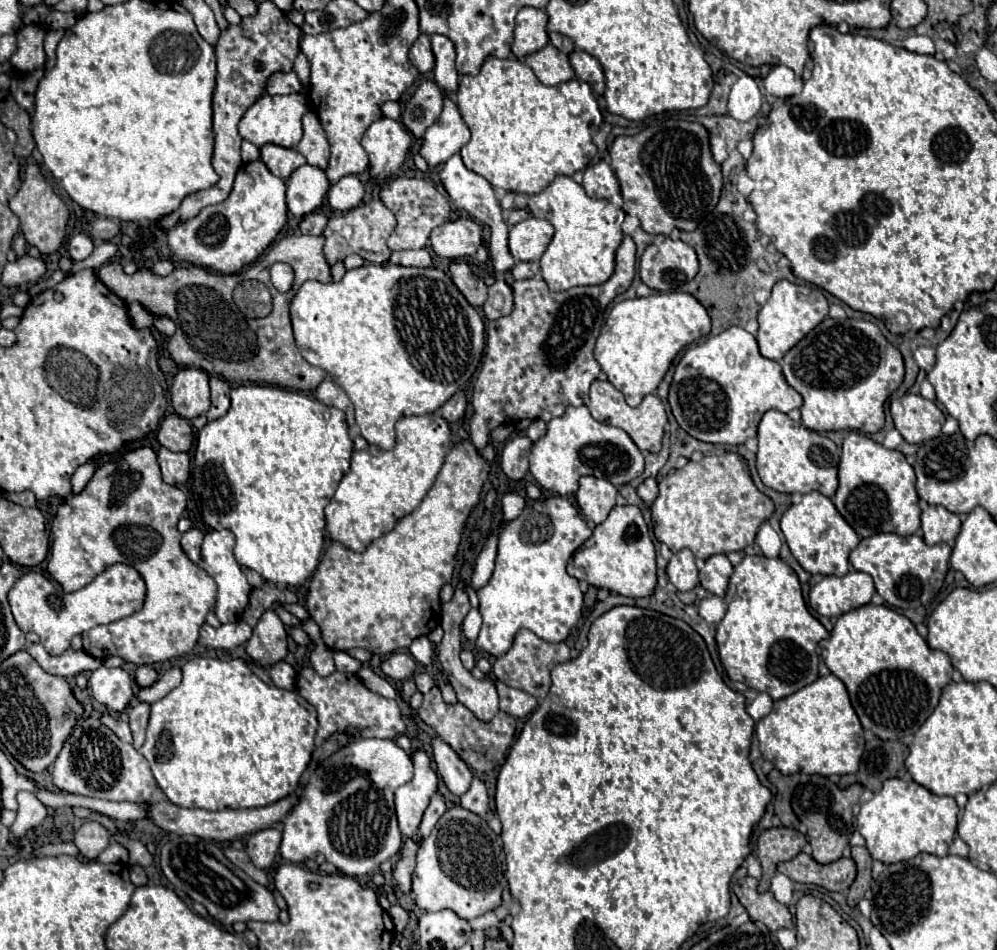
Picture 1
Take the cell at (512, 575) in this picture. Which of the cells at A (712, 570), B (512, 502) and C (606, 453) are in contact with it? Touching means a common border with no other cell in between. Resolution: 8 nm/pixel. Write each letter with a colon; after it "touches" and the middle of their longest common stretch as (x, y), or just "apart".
A: apart
B: touches (517, 516)
C: touches (557, 495)

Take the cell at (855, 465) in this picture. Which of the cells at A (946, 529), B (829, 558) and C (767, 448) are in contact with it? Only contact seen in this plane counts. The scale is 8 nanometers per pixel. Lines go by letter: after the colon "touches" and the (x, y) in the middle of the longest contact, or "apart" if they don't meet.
A: touches (920, 518)
B: touches (844, 518)
C: touches (837, 473)

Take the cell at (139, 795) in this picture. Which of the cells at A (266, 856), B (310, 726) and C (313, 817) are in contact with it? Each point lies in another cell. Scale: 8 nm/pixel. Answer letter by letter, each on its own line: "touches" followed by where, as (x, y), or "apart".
A: apart
B: touches (150, 768)
C: apart

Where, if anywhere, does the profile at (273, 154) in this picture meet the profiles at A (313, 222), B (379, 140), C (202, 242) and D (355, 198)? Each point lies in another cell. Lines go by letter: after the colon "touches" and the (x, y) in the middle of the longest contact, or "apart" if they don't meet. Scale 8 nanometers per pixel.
A: apart
B: apart
C: touches (272, 172)
D: apart

